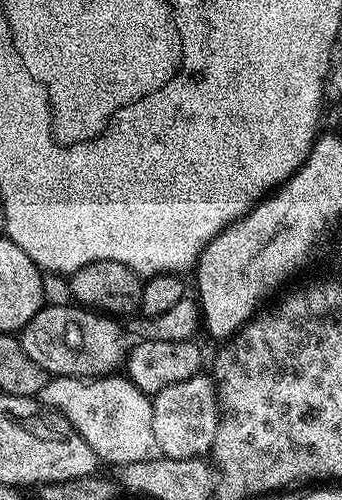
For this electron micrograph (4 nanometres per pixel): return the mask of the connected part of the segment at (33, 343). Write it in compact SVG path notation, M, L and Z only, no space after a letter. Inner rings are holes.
M79 304L44 305L37 316L23 326L23 351L51 376L86 379L111 376L118 371L115 370L118 366L120 369L124 365L129 353L129 334L124 323L122 326L119 322L122 321Z

